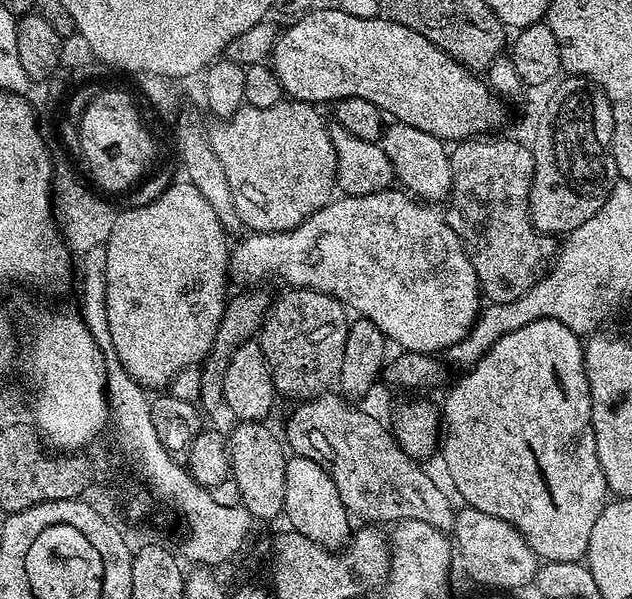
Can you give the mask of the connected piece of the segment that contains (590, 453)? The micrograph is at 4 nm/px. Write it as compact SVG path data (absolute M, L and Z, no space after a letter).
M535 319L535 323L527 323L527 327L519 327L519 331L503 335L503 339L499 339L495 347L487 351L487 355L483 355L468 371L462 373L465 374L457 382L454 380L448 386L450 389L445 397L445 413L443 409L443 440L439 445L439 457L441 453L442 459L445 460L445 469L449 472L458 495L465 500L462 502L470 509L483 511L483 515L495 515L495 519L503 519L514 525L542 562L581 561L588 554L595 519L599 519L599 515L605 510L607 498L610 496L609 484L603 475L603 467L599 463L595 447L591 395L589 380L585 374L582 338L573 333L571 327L559 323L559 319Z

